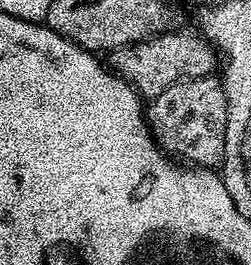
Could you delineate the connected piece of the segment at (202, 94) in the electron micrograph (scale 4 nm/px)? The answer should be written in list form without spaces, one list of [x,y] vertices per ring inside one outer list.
[[[209,77],[207,79],[183,79],[177,83],[171,83],[161,95],[155,96],[147,104],[146,118],[153,139],[159,142],[161,148],[169,156],[175,157],[177,160],[183,161],[188,165],[212,169],[224,157],[227,112],[228,102],[226,101],[223,82],[219,78]]]

